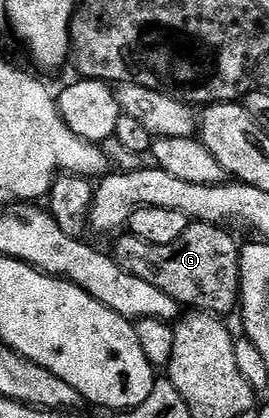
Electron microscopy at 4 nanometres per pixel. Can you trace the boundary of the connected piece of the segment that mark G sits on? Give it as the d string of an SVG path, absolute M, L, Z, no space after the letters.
M189 223L186 234L169 242L166 246L143 244L141 240L124 234L116 244L114 258L130 274L158 286L162 294L170 294L181 306L188 310L211 312L213 316L227 317L227 312L237 311L240 303L240 249L241 245L227 232L227 227L218 224Z

